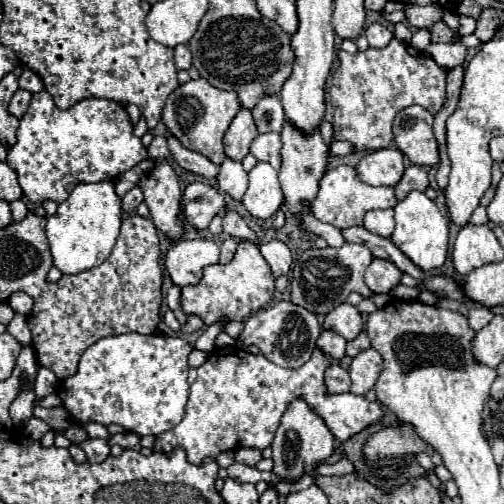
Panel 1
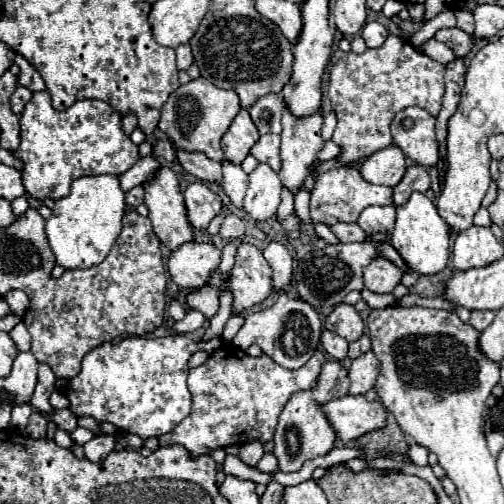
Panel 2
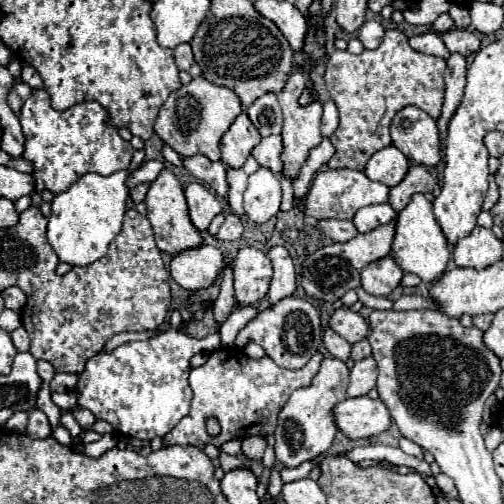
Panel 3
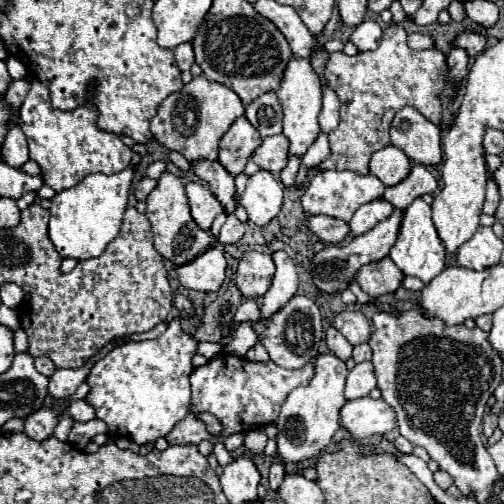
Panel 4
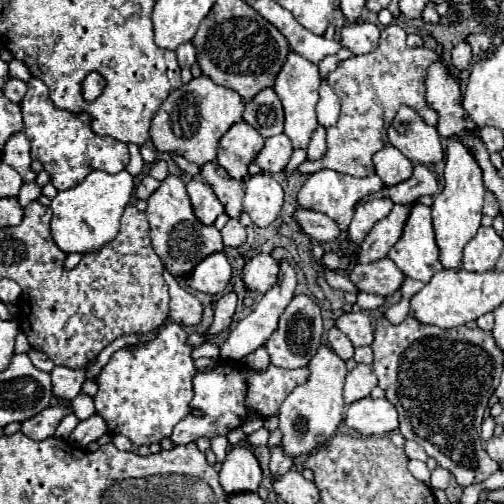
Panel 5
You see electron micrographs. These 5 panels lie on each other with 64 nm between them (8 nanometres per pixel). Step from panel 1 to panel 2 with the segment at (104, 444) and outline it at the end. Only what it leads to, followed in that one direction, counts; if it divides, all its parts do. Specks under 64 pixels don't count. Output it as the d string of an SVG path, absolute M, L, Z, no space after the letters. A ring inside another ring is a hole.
M108 434L94 436L90 442L84 444L86 458L92 460L92 462L100 462L100 460L104 460L114 450L114 444L116 444L114 436L108 436Z

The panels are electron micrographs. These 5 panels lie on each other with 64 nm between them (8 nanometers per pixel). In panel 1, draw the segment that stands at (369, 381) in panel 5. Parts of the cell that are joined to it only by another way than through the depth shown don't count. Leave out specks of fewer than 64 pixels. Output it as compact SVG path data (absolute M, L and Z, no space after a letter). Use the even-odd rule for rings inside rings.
M374 348L360 352L350 366L350 378L352 378L350 392L362 396L368 394L374 388L380 372L382 372L382 356Z

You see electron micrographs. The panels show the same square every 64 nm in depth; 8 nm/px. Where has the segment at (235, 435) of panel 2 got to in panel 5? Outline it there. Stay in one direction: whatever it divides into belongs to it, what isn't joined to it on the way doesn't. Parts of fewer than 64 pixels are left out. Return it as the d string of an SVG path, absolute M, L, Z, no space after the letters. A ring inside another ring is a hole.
M220 360L214 368L206 372L198 372L192 378L194 384L194 398L190 402L192 410L200 410L204 416L198 418L194 414L188 414L184 420L180 420L170 434L170 440L174 444L190 444L198 438L214 438L214 436L226 436L228 430L240 428L252 414L258 414L260 418L276 416L280 404L286 400L286 396L300 384L304 384L304 378L308 378L308 368L296 368L296 370L284 370L278 366L268 366L266 370L252 370L236 360Z

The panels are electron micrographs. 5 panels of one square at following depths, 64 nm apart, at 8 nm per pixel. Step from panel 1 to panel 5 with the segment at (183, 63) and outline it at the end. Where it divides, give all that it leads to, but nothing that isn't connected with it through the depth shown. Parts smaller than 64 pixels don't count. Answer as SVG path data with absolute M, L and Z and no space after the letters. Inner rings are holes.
M186 42L180 48L176 48L176 56L178 56L180 68L190 68L196 62L196 50L194 50L192 42Z

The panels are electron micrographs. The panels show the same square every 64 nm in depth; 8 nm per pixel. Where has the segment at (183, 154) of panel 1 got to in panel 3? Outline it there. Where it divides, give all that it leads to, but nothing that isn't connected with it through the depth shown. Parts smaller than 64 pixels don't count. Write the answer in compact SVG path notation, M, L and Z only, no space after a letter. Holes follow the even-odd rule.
M196 154L196 156L182 158L182 162L184 162L184 168L186 168L190 174L194 174L198 180L210 184L220 198L226 198L226 194L228 194L226 166L224 166L220 160L218 160L218 162L212 162L212 160L208 160L206 156Z

